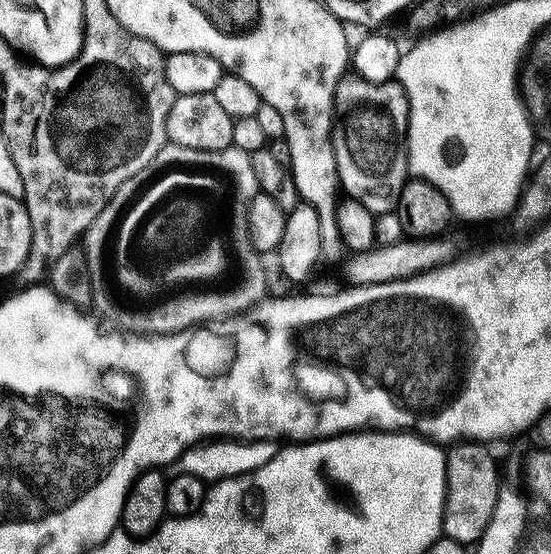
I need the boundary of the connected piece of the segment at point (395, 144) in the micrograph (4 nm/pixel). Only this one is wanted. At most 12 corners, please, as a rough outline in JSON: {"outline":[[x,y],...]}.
{"outline":[[345,75],[342,192],[392,212],[409,180],[407,92]]}

